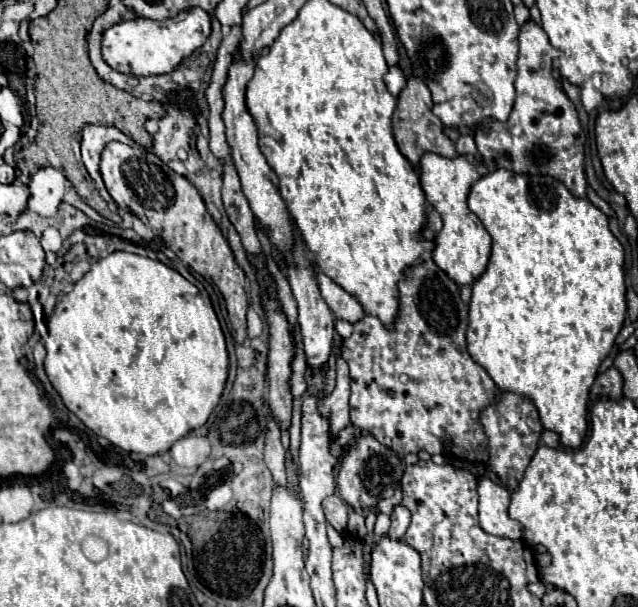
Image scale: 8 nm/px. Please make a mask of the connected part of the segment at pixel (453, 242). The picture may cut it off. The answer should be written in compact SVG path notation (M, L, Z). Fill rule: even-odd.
M424 152L420 158L420 184L424 188L426 200L440 212L444 224L436 234L436 248L432 252L432 258L458 286L472 284L486 270L490 256L492 238L482 226L480 218L466 204L468 192L478 178L478 160L472 154L446 158L434 152Z

